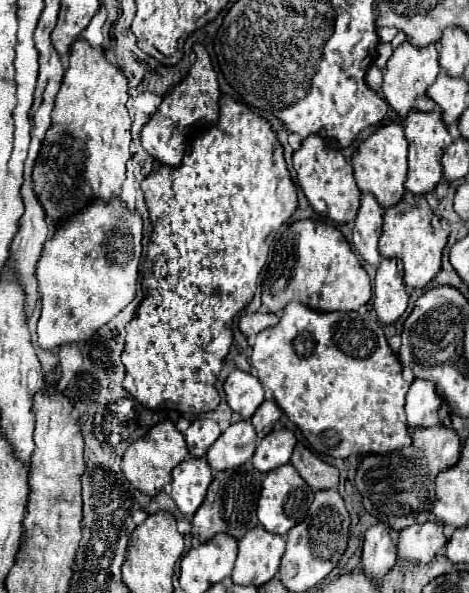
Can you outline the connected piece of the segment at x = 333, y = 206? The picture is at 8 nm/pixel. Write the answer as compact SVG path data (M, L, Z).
M308 136L302 146L294 152L292 162L298 174L298 184L316 214L336 224L350 222L356 218L356 212L360 208L360 190L356 188L352 176L352 164L338 150L328 148L320 136Z

